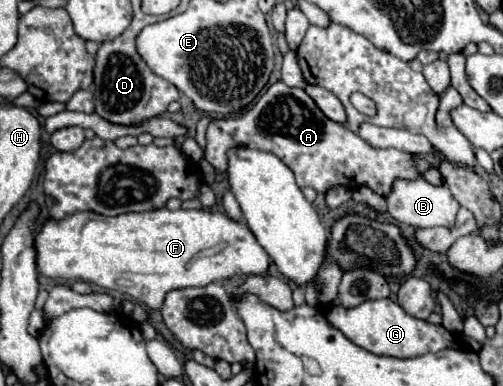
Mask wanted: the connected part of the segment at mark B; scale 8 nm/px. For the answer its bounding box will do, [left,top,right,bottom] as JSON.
[386,179,460,227]

